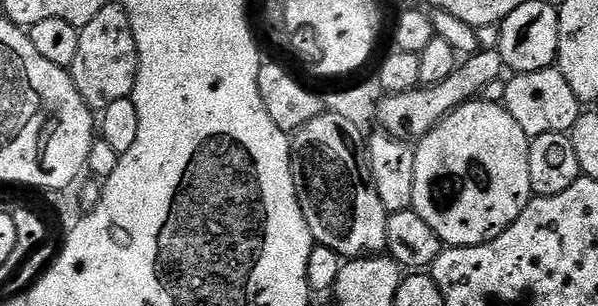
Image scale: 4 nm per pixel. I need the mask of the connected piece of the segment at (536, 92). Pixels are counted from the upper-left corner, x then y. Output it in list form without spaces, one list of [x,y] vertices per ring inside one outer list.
[[[558,67],[514,74],[507,81],[505,99],[501,104],[509,111],[509,115],[513,115],[513,119],[517,119],[528,139],[550,133],[570,134],[581,112],[581,102],[577,95],[573,95],[569,83],[565,83],[565,75],[561,75]]]

